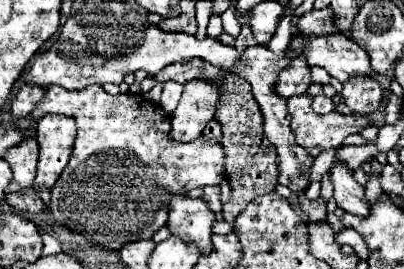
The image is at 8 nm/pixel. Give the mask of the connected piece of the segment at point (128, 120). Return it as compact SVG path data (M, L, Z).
M53 85L47 89L47 95L35 105L35 111L31 115L39 119L45 113L69 115L77 123L73 155L51 191L49 211L59 225L65 225L75 233L83 233L89 239L95 237L95 243L103 247L119 251L129 241L153 239L153 235L167 223L169 203L175 195L185 195L187 191L203 185L219 185L225 179L225 159L221 145L205 137L199 137L185 145L171 143L171 139L167 139L167 131L171 129L169 115L163 115L163 109L159 105L153 105L143 95L121 93L117 97L111 97L99 85L91 85L81 91L69 91Z

